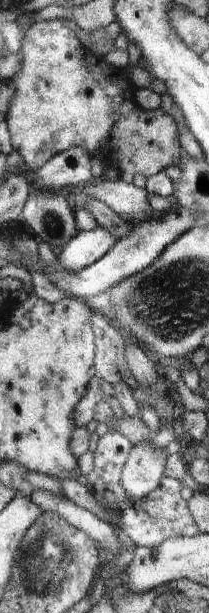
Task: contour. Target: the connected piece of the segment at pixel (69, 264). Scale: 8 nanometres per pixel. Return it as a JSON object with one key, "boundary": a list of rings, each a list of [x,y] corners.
{"boundary":[[[101,227],[82,230],[65,245],[58,256],[58,263],[67,272],[86,269],[103,257],[116,241],[117,239],[113,235]]]}

